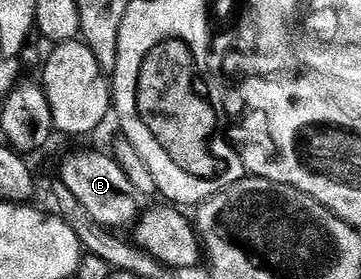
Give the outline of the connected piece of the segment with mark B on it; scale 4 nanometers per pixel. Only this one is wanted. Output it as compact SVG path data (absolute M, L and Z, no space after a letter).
M72 153L60 165L59 180L70 187L74 199L90 211L90 219L94 219L107 229L120 231L123 225L131 226L141 212L142 204L136 198L136 189L128 178L128 173L112 157L104 153Z

